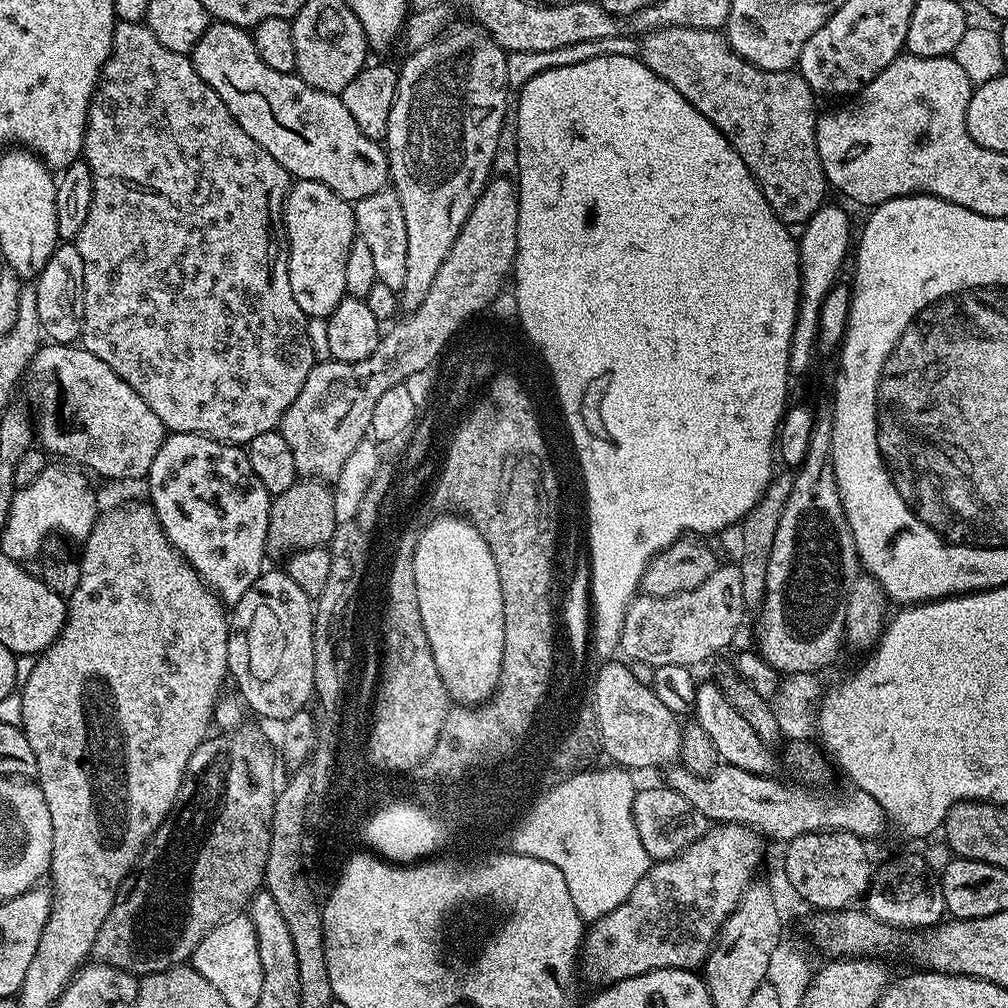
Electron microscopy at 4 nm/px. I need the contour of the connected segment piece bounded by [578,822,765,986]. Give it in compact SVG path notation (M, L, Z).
M717 823L709 827L704 837L691 844L685 852L673 860L657 860L649 867L642 882L634 886L630 898L602 918L591 921L580 950L579 971L584 980L595 986L617 984L620 980L634 978L663 968L696 970L707 960L720 935L724 923L740 904L745 892L753 887L756 867L764 856L764 844L760 833L745 824Z

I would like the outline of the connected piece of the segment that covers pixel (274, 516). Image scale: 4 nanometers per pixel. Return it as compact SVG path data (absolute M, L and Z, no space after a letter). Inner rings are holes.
M299 479L289 490L272 499L266 554L271 559L283 559L302 549L323 547L332 541L336 528L332 488L323 481Z

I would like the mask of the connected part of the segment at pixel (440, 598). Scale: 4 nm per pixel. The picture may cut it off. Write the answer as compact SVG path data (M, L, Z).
M456 514L441 516L417 538L414 553L414 577L418 586L418 609L422 614L422 626L434 654L434 662L440 677L448 687L449 697L464 704L483 705L492 699L493 692L500 685L500 667L504 653L504 603L502 602L502 582L498 582L498 566L486 538L469 520Z

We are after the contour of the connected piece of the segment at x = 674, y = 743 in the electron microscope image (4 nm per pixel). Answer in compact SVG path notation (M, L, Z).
M627 663L608 664L597 674L594 701L597 710L596 728L604 743L604 752L612 759L609 761L613 765L625 770L663 769L675 765L681 759L682 724L676 721L679 720L677 713L662 706L651 687L642 685L634 678Z

